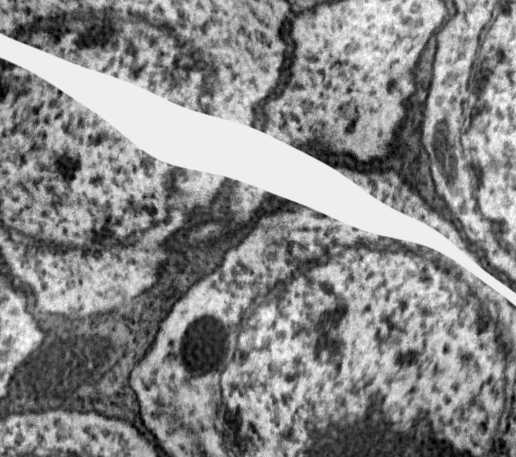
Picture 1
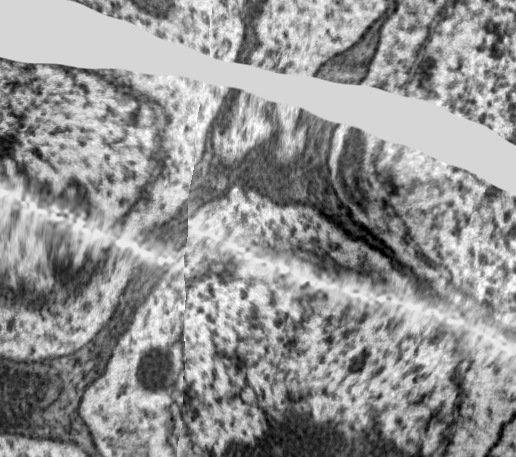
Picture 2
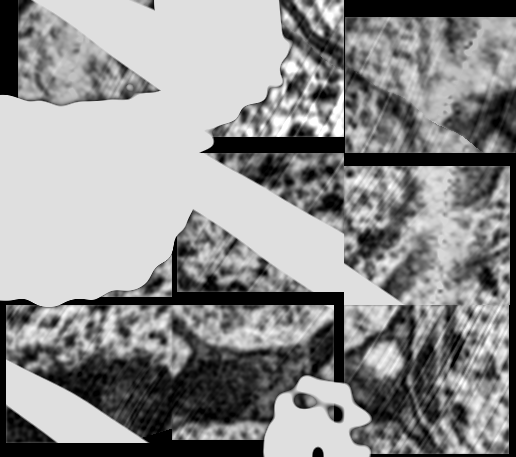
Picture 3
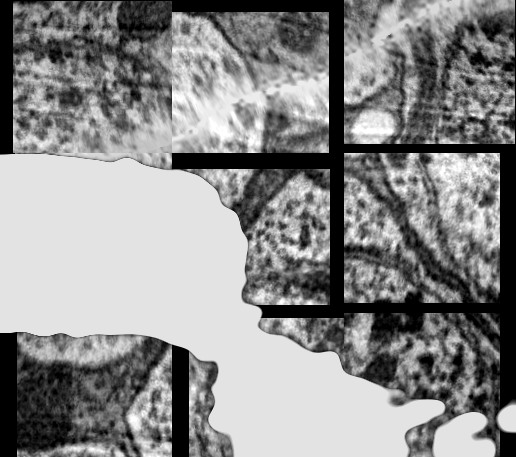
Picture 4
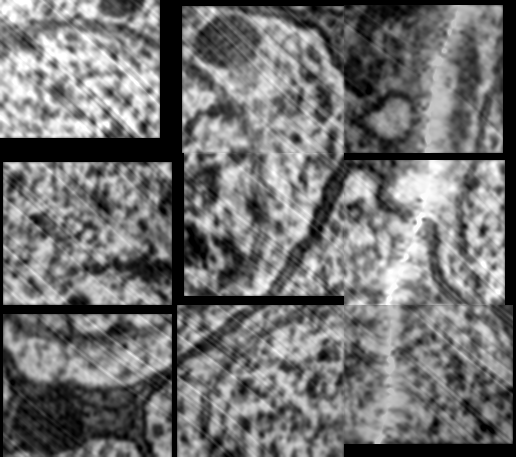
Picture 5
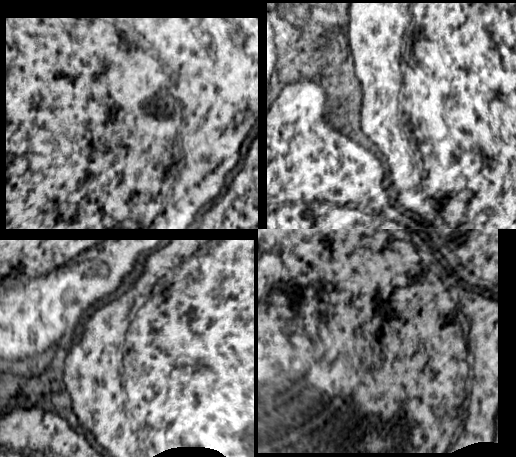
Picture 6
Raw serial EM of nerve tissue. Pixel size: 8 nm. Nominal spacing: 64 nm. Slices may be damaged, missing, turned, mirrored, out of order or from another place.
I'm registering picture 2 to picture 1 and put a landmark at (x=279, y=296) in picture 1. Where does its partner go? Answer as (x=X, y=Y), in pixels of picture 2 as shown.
(x=224, y=283)

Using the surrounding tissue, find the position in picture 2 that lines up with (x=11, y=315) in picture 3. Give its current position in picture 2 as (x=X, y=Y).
(x=274, y=342)

